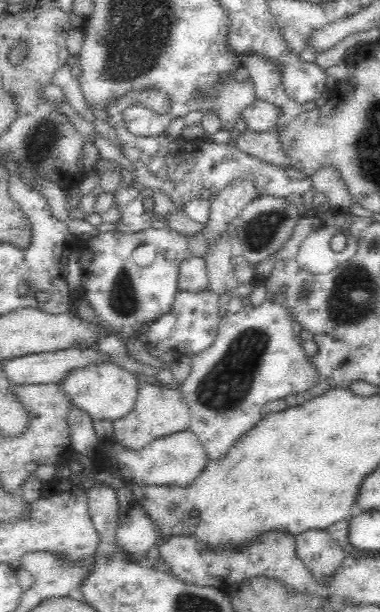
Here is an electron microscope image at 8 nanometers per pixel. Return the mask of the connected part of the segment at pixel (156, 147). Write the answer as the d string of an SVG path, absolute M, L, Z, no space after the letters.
M148 87L142 90L133 90L131 93L127 93L124 97L121 97L116 101L116 105L113 108L107 110L109 114L109 121L107 123L114 127L116 134L119 136L119 142L123 142L125 145L125 157L133 164L133 185L127 185L124 183L121 190L113 193L114 203L119 207L121 211L121 218L117 221L115 229L123 230L123 232L138 232L142 229L147 229L152 226L152 219L147 214L145 207L143 206L144 196L141 195L142 188L149 188L151 190L159 189L163 190L170 197L170 199L177 205L185 205L187 201L191 201L193 198L206 199L211 201L216 193L219 193L223 187L227 187L233 179L245 179L245 177L252 177L256 182L257 196L270 195L280 198L297 198L302 193L312 190L313 181L311 176L306 176L302 181L289 178L286 174L286 169L277 167L276 165L261 161L254 155L241 151L235 143L229 143L229 145L221 145L214 141L196 141L196 143L187 143L184 139L177 138L171 139L167 133L159 135L157 137L139 137L131 133L125 125L124 112L133 105L140 104L145 108L156 109L159 114L167 114L172 109L172 99L169 98L167 90L158 89L158 87Z

